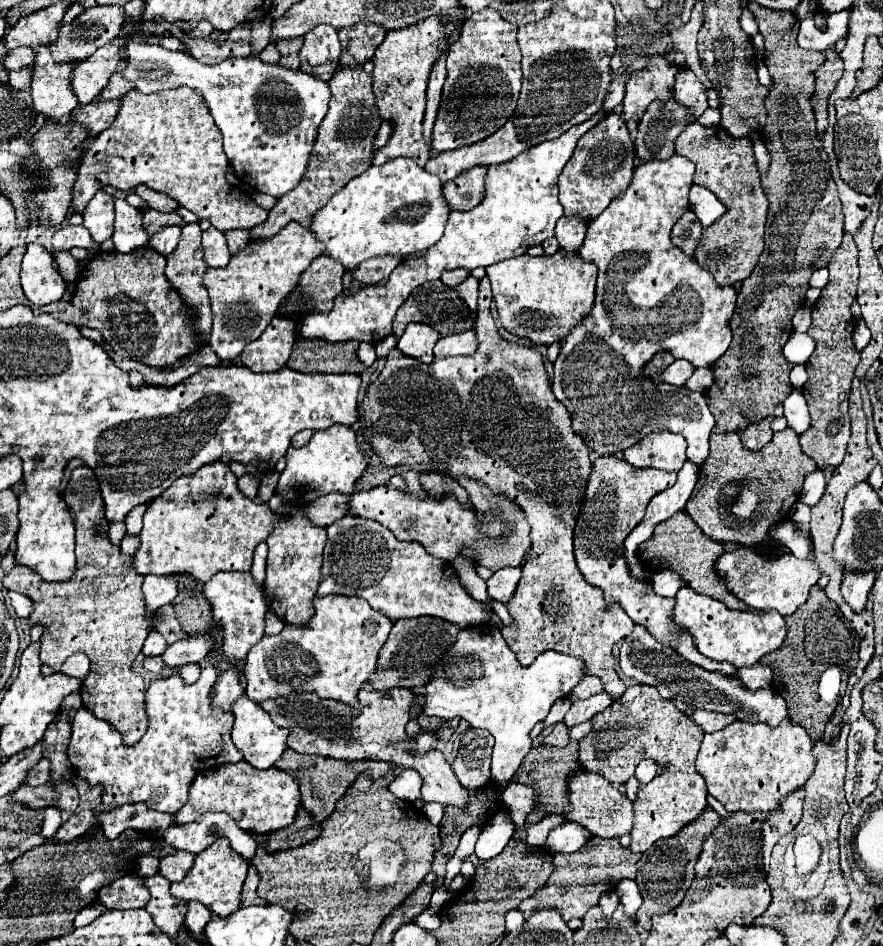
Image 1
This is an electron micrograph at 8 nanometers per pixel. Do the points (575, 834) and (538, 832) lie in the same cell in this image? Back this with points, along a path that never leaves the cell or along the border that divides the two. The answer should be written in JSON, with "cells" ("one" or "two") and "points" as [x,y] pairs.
{"cells":"two","points":[[545,846],[548,834],[555,827],[558,827],[559,825],[565,823],[566,820]]}

